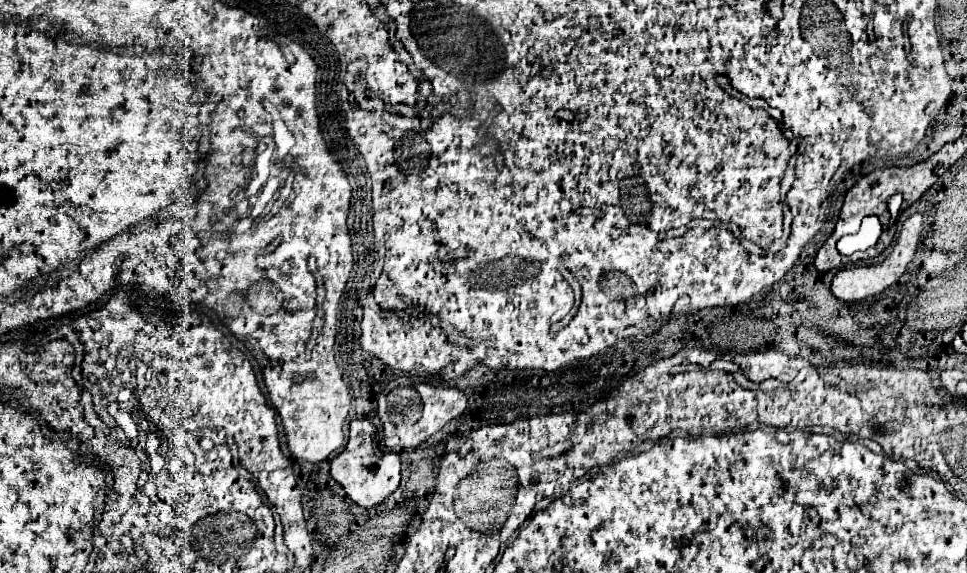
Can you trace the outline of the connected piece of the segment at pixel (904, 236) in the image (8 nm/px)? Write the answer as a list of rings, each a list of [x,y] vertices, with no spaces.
[[[920,213],[910,215],[904,221],[904,225],[900,229],[900,235],[896,239],[896,245],[894,245],[892,253],[888,255],[888,259],[884,259],[882,265],[854,267],[854,269],[842,269],[842,271],[838,271],[836,277],[834,277],[834,281],[832,281],[832,293],[838,299],[842,299],[842,301],[862,301],[866,297],[882,293],[886,287],[890,287],[894,281],[898,281],[902,277],[902,273],[906,271],[908,263],[912,261],[912,257],[916,253],[916,247],[918,247],[918,241],[920,241],[920,227],[922,227],[922,215]]]

